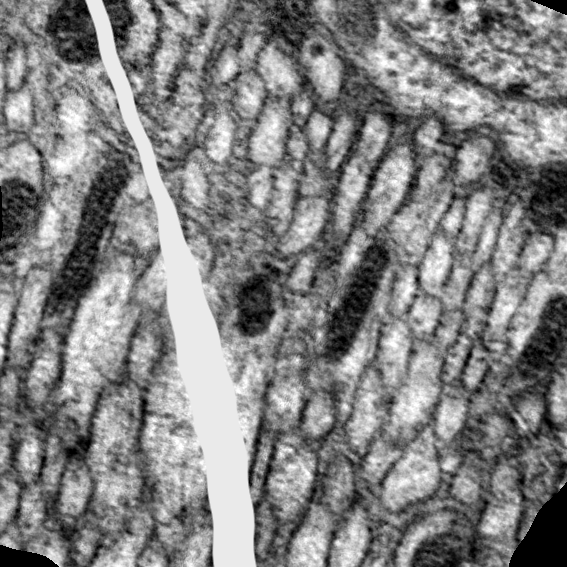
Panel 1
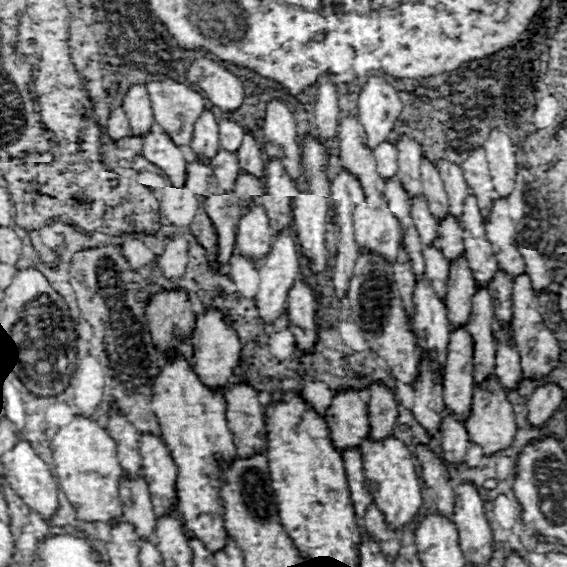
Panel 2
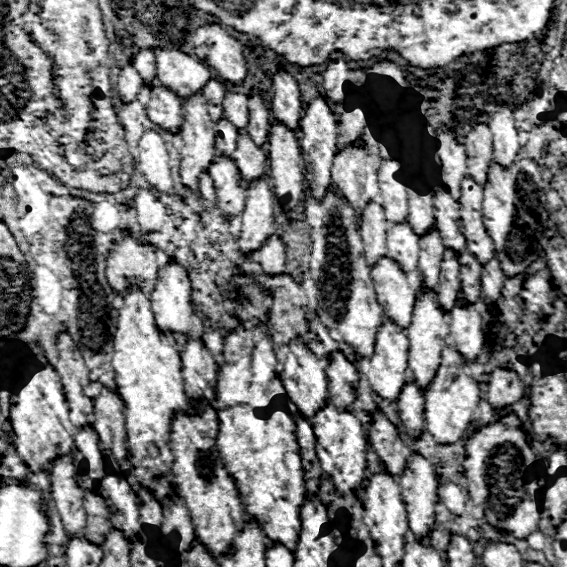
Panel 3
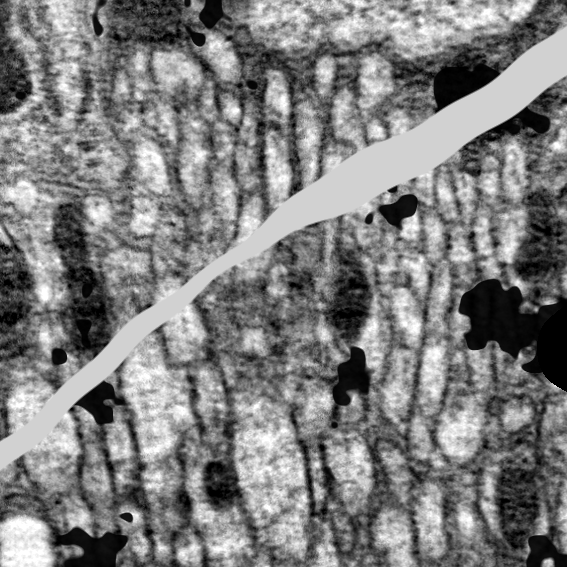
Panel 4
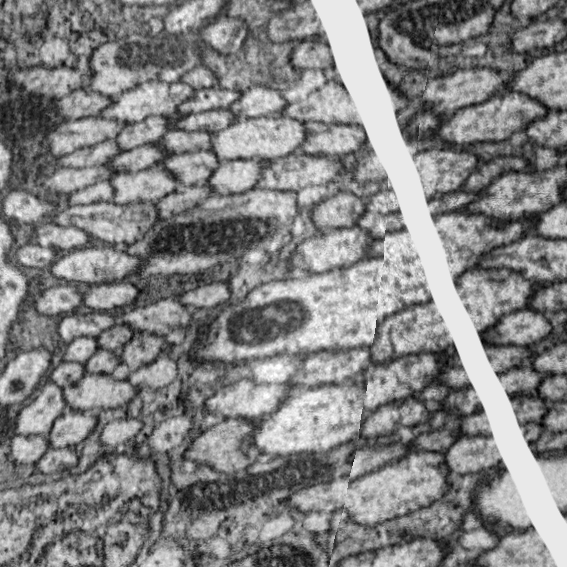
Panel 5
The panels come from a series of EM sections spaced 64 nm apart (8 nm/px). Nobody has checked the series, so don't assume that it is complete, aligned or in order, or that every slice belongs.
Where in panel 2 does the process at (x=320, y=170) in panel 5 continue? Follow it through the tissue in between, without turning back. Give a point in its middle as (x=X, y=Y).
(x=429, y=411)

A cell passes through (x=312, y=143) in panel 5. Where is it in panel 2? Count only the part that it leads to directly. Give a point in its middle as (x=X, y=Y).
(x=456, y=438)

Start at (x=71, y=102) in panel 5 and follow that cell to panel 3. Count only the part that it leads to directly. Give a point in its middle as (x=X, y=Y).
(x=479, y=142)

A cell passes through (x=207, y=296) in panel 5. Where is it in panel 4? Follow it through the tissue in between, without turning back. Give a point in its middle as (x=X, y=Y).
(x=278, y=280)

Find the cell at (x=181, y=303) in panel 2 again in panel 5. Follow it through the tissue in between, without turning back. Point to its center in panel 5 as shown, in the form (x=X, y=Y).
(x=225, y=447)

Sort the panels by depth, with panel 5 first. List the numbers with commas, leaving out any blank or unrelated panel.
5, 1, 3, 4, 2

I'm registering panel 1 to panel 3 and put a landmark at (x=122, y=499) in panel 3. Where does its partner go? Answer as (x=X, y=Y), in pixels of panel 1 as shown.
(x=28, y=458)

